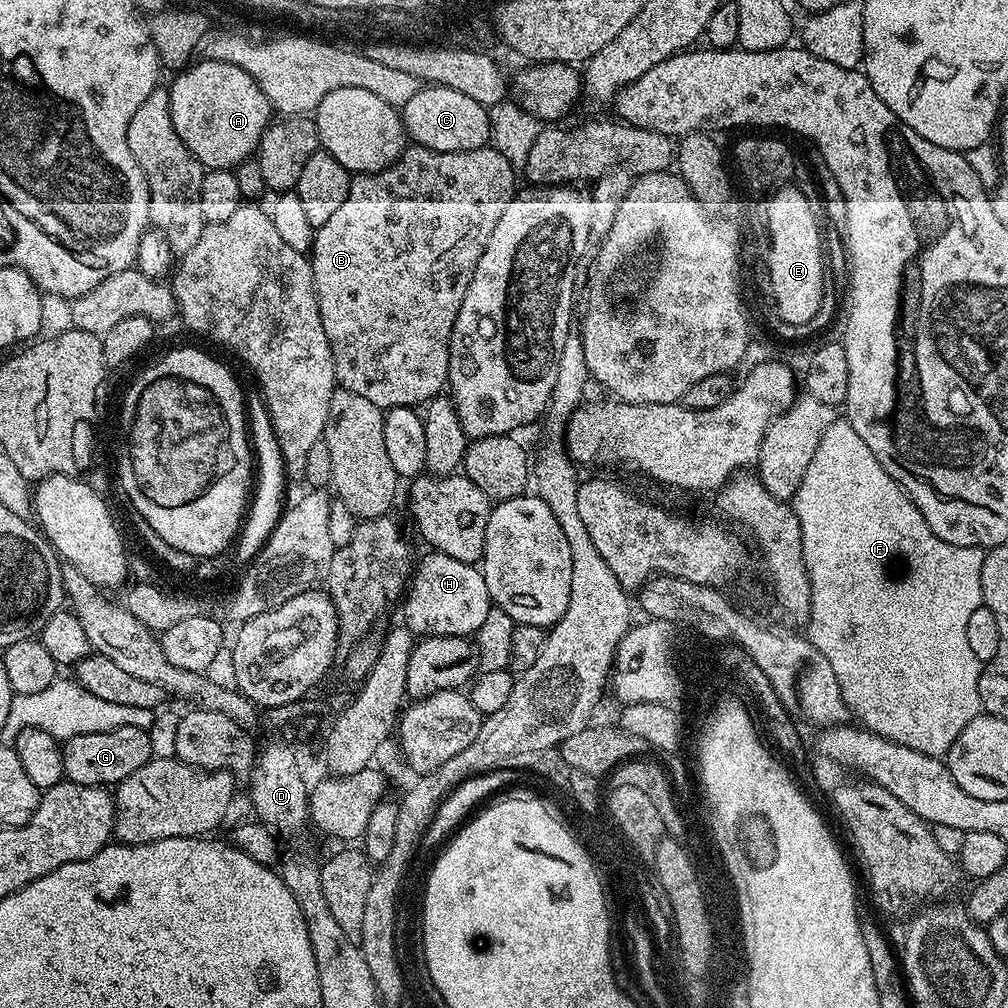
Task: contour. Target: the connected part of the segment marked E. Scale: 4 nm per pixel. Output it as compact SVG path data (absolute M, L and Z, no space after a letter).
M780 186L768 200L768 240L772 249L768 252L768 280L772 283L772 296L776 299L775 315L788 323L808 323L823 304L824 248L820 245L820 224L816 221L813 201L808 200L795 186Z

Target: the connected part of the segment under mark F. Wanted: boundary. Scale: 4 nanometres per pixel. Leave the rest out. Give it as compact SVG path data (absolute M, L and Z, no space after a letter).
M838 418L830 426L826 426L826 434L822 434L822 442L818 442L818 450L814 450L814 458L810 458L810 466L802 478L802 486L798 486L796 495L790 501L798 518L798 526L802 534L802 558L808 571L810 584L810 610L806 621L808 641L830 662L832 677L842 690L842 698L846 702L849 713L856 716L861 725L869 732L877 732L887 740L898 742L902 746L910 746L910 750L918 750L927 756L943 757L950 746L966 730L966 722L981 715L982 705L978 694L978 678L982 671L982 661L974 658L970 645L966 643L966 622L970 622L970 614L982 606L982 562L984 552L978 548L963 548L950 542L942 542L930 526L926 526L926 518L914 506L914 502L904 491L902 485L894 482L886 470L882 470L882 462L874 458L870 446L858 438L854 426L846 418Z

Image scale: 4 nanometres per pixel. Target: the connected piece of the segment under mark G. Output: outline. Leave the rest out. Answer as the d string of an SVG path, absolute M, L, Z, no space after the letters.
M122 726L118 730L106 730L94 734L78 734L63 741L64 774L67 779L82 786L115 786L134 770L153 760L148 732L134 726Z

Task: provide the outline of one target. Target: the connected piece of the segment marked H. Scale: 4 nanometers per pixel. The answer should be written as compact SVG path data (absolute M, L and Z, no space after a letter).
M435 550L429 556L419 557L410 583L406 588L403 627L411 630L413 637L425 636L467 636L475 637L476 632L486 622L486 614L494 607L486 590L484 573L476 564L458 562L450 554Z

